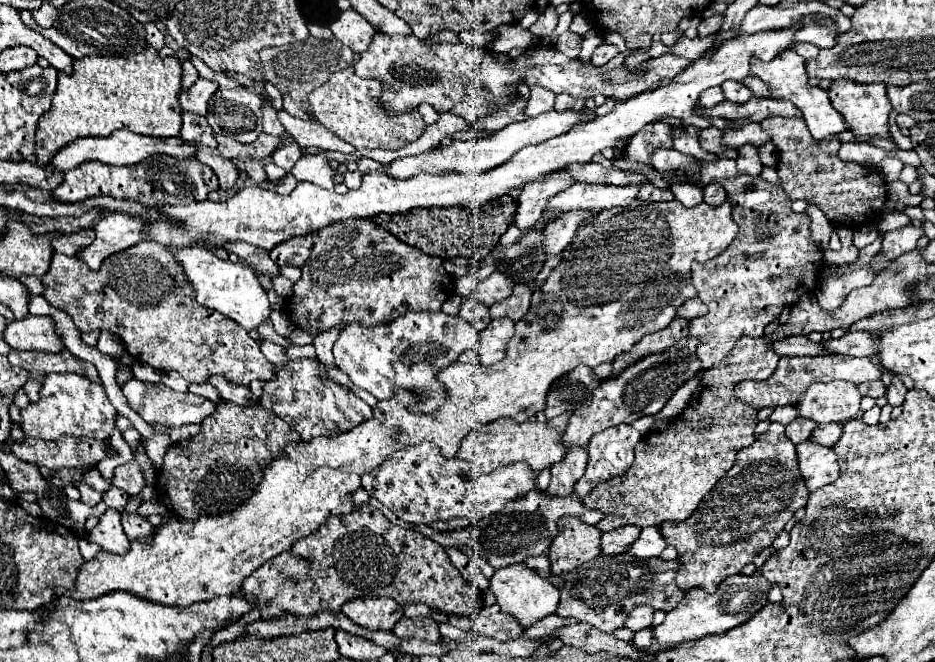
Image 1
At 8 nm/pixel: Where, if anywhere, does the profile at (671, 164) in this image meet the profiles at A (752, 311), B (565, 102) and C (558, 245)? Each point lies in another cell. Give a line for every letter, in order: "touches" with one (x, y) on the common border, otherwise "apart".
A: touches (698, 170)
B: apart
C: apart

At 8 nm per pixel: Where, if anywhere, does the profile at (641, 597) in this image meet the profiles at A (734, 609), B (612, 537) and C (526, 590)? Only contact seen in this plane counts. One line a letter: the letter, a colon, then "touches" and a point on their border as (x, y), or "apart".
A: touches (678, 603)
B: touches (613, 554)
C: touches (558, 601)

